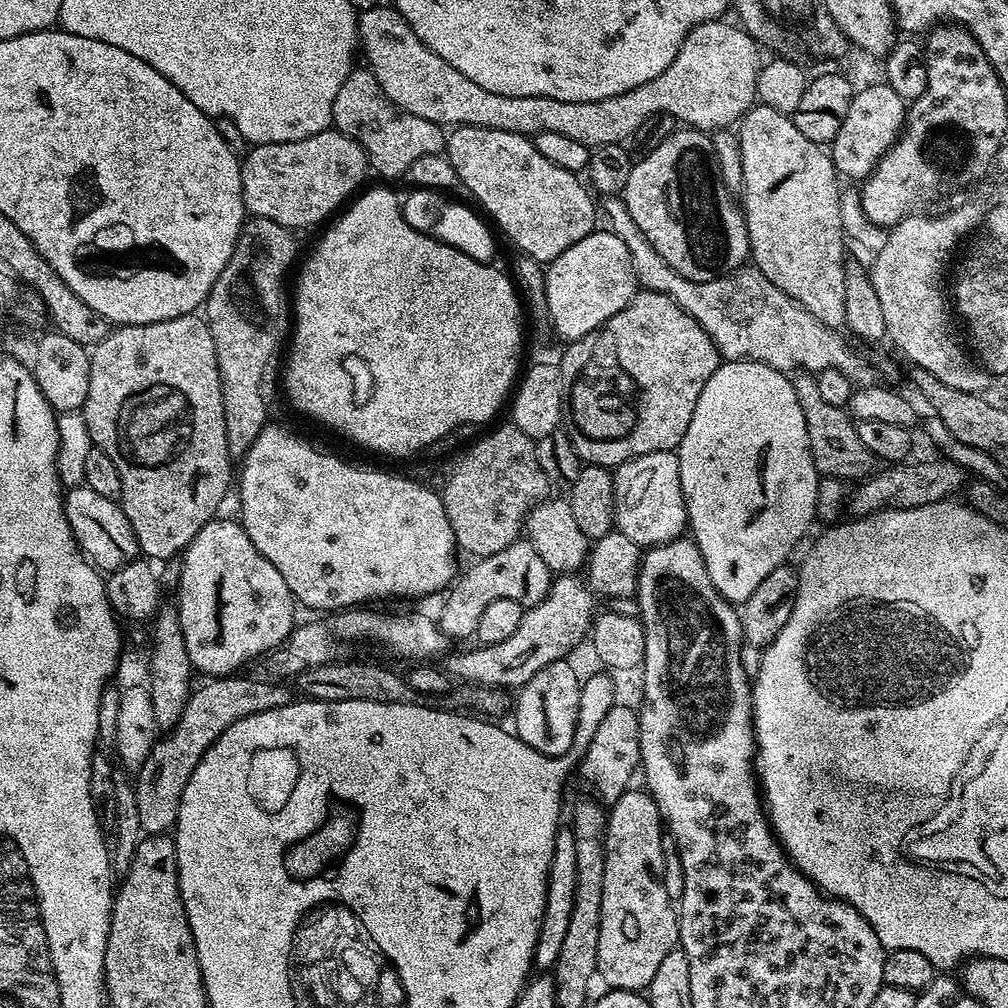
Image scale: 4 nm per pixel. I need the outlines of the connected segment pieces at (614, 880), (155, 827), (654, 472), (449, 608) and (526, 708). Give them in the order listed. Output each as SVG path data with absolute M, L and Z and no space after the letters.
M629 790L616 799L611 805L606 816L606 827L604 829L604 877L602 878L602 918L600 919L600 933L598 934L598 954L596 955L596 971L599 979L604 979L608 983L607 987L612 990L622 992L640 992L654 982L654 974L658 974L658 966L662 966L662 958L666 954L677 951L680 942L680 922L677 909L674 907L674 900L668 897L668 888L664 885L664 840L666 844L666 832L662 827L660 811L658 806L652 801L652 797L647 791Z
M233 674L212 678L204 683L208 684L201 688L199 685L193 691L192 697L186 702L186 710L182 710L182 718L171 732L157 739L146 762L138 769L134 785L144 834L158 836L175 829L178 806L182 802L186 782L190 782L190 774L194 774L206 750L230 725L247 716L262 714L290 703L290 696L283 688L285 685L280 682L258 682L244 674Z
M675 451L642 454L615 469L615 531L647 550L681 539L688 528L688 511L680 485L680 457Z
M524 538L506 546L506 550L477 559L472 564L474 565L464 574L462 572L449 587L440 616L438 615L440 631L450 640L471 639L476 633L478 618L482 618L482 610L486 610L490 602L513 600L523 604L525 609L530 609L535 604L542 603L552 589L554 573Z
M567 659L555 660L550 666L538 670L530 682L515 693L515 735L544 756L564 758L576 740L576 723L580 720L580 680Z

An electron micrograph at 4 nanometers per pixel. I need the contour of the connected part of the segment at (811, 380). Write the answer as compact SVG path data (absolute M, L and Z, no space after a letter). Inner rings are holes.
M797 375L792 380L792 385L798 394L798 406L802 406L802 418L806 418L812 465L821 477L835 478L841 482L859 482L871 476L878 461L870 454L870 450L866 450L866 446L862 446L862 441L856 433L856 424L850 419L847 411L823 401L815 375Z

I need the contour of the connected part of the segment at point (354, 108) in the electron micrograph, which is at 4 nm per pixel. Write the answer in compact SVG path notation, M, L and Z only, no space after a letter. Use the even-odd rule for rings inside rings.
M354 70L346 78L346 82L342 82L338 98L334 98L332 124L335 131L343 136L349 136L360 145L364 157L368 160L369 169L388 180L396 180L403 172L405 175L418 158L441 155L446 148L445 129L439 124L426 118L418 118L391 104L384 97L384 91L378 86L371 71L363 71Z

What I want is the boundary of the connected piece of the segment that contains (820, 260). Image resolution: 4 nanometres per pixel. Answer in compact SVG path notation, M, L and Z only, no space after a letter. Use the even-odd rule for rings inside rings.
M757 103L753 106L743 120L739 121L739 128L738 139L744 175L742 211L748 227L751 263L762 274L766 274L766 278L770 278L770 282L774 282L778 290L785 292L791 300L798 301L827 328L839 329L845 323L846 314L846 285L843 281L846 237L840 205L842 180L832 163L832 157L821 145L810 142L810 138L806 138L806 134L798 130L791 115L765 104ZM763 140L768 148L748 148L751 144L762 143ZM776 143L784 148L772 148Z

